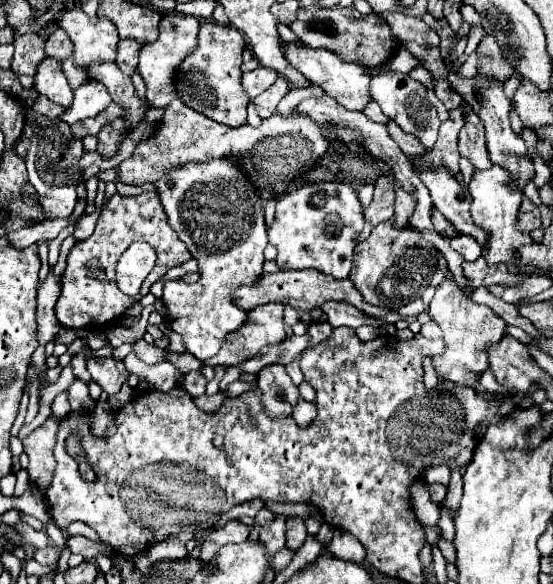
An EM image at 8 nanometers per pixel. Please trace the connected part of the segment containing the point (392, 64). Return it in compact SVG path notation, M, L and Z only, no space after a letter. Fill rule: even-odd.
M401 47L400 50L387 61L386 66L394 71L408 74L419 64L420 62L413 57L409 51Z

